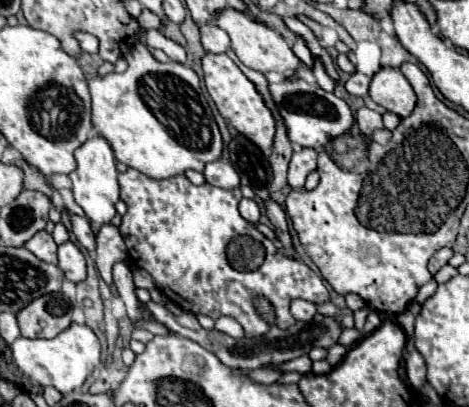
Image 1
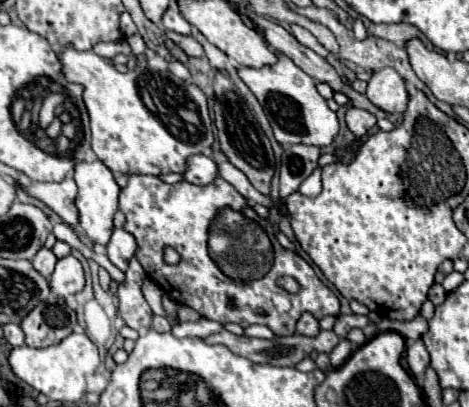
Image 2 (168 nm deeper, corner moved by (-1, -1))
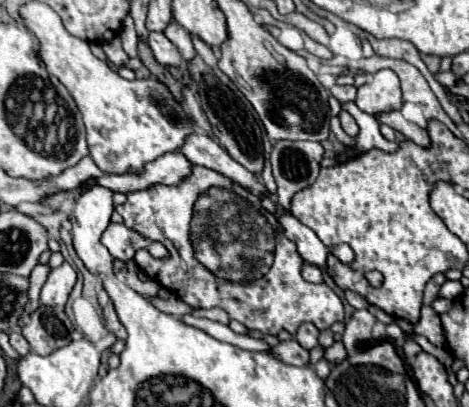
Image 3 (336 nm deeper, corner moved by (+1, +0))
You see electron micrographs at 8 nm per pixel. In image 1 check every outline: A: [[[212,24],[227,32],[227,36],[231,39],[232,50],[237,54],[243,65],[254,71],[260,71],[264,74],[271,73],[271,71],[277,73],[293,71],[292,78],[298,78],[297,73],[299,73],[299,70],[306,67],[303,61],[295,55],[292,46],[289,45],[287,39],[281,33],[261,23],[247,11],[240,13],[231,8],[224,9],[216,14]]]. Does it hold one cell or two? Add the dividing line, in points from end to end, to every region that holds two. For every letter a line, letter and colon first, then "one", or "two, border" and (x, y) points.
A: one

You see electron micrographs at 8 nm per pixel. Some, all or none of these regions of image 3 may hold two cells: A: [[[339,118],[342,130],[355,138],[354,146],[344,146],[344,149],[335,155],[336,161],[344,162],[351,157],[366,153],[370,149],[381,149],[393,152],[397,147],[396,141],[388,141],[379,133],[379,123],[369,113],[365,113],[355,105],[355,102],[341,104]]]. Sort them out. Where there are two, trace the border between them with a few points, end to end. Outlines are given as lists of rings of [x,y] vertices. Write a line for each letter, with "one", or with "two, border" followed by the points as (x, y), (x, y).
A: two, border (341, 110), (345, 110), (355, 121), (358, 128), (355, 138)

